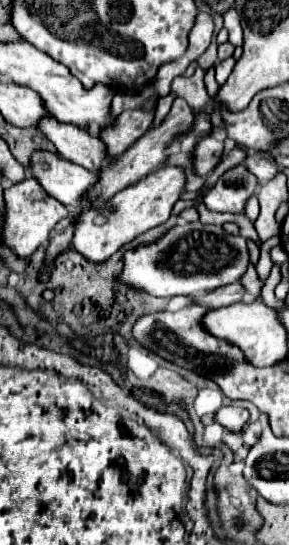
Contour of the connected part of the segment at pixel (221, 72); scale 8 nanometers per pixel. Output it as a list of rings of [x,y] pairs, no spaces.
[[[227,58],[227,60],[223,60],[223,62],[217,62],[215,74],[217,74],[219,86],[225,84],[225,80],[229,78],[229,74],[231,74],[231,70],[233,70],[233,66],[235,66],[235,58]]]

